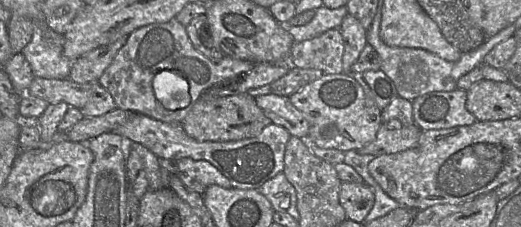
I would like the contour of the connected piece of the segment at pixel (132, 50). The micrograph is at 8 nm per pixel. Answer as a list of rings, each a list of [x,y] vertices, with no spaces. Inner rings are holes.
[[[174,18],[167,23],[151,24],[131,32],[127,36],[125,45],[119,49],[97,83],[109,92],[116,108],[165,123],[181,124],[204,90],[246,76],[254,65],[249,61],[234,58],[223,58],[218,62],[211,61],[193,47],[186,27]],[[163,70],[172,71],[187,80],[191,96],[188,107],[172,111],[164,108],[156,99],[152,82],[154,76]]]

